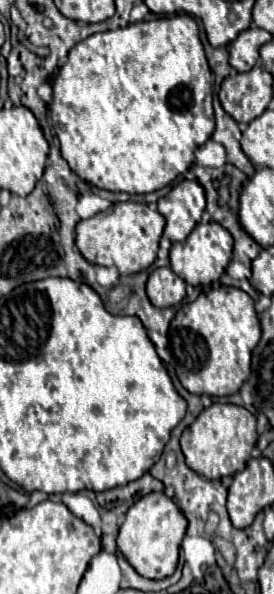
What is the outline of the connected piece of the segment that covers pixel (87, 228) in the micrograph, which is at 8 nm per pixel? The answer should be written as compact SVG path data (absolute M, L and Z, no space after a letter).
M113 203L107 211L77 223L77 247L89 263L117 267L121 275L131 275L145 271L155 261L163 227L163 215L159 215L159 211L149 209L145 203Z

